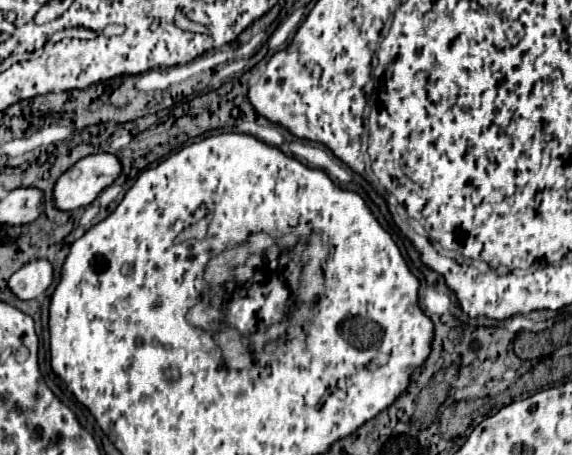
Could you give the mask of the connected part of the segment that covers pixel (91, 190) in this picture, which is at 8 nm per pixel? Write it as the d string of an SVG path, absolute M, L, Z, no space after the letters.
M97 153L79 159L53 187L53 205L59 211L87 207L121 173L121 163L111 153Z

